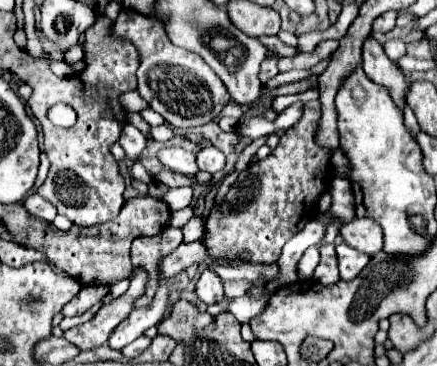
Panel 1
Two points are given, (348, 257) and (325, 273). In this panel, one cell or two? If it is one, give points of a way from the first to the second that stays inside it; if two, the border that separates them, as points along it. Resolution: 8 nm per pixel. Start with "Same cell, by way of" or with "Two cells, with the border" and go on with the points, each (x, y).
Two cells, with the border (336, 247), (336, 254), (338, 257), (338, 268), (341, 280)

